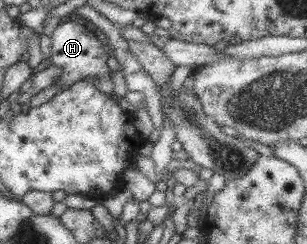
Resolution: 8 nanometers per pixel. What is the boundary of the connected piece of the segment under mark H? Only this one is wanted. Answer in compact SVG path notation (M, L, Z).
M68 20L55 27L50 37L50 44L51 51L49 60L51 64L61 69L60 77L53 82L53 84L59 83L59 89L67 88L72 83L81 81L81 79L93 79L93 81L95 81L95 87L97 87L101 93L108 95L112 93L113 84L110 78L111 71L106 64L108 55L94 34L91 34L83 26Z

